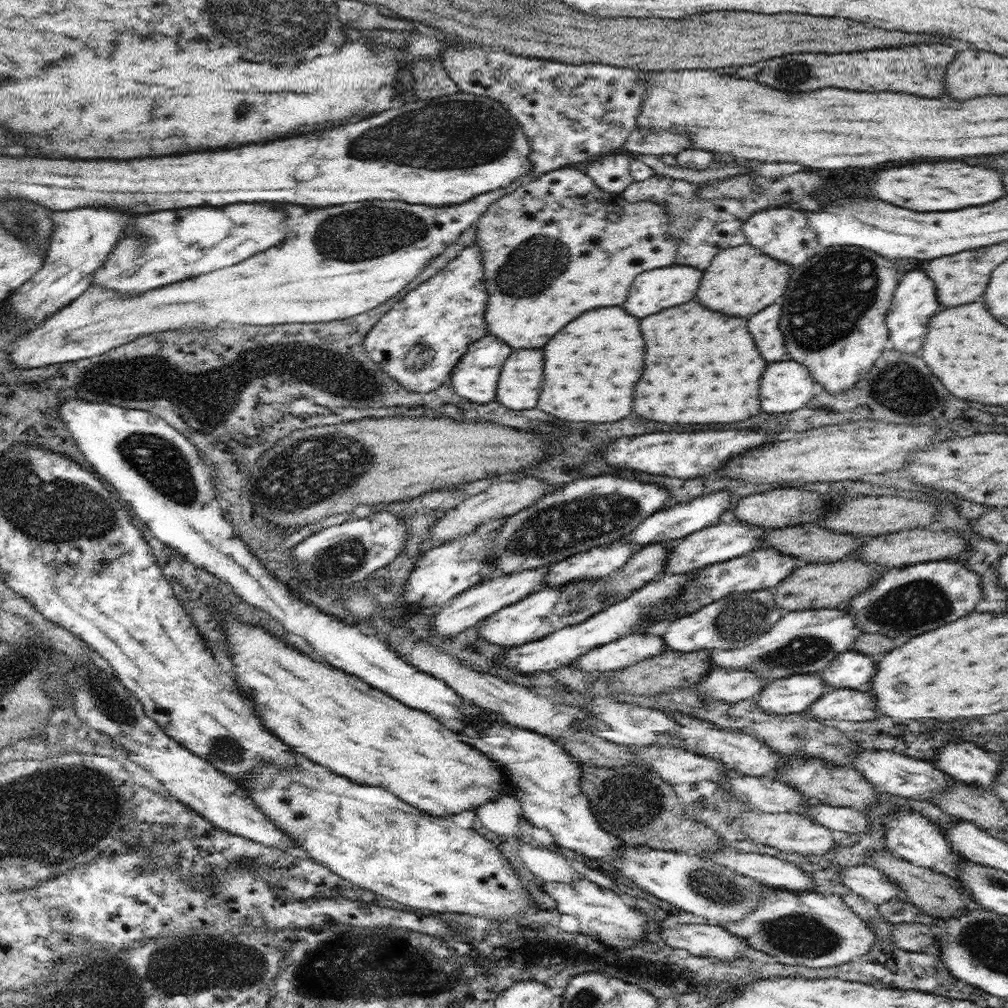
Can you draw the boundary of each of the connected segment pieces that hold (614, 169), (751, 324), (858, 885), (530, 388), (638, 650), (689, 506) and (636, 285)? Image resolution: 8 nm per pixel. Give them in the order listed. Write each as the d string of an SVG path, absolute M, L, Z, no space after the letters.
M625 151L594 157L586 162L585 173L592 178L600 190L622 193L634 181L629 170L633 159L632 155Z
M776 300L772 306L768 306L766 310L760 310L754 318L748 320L748 330L754 336L754 342L762 354L762 358L768 364L780 362L782 356L786 354L784 336L778 328L780 312L782 312L782 304L780 304L780 300Z
M870 864L839 866L839 880L850 891L874 905L904 897L904 892L896 886L896 883L893 883L880 869Z
M512 350L497 380L496 408L534 408L542 386L542 368L542 350Z
M634 633L603 644L598 648L593 648L590 652L579 656L577 661L572 662L570 666L582 669L584 672L604 672L607 674L649 656L657 655L666 649L663 637L647 633Z
M713 491L712 494L698 496L690 502L673 502L666 508L652 514L650 518L646 518L646 521L642 522L640 526L636 526L632 533L625 534L624 537L633 540L640 547L644 544L682 539L692 532L708 527L708 524L718 524L722 517L730 513L730 508L734 506L734 503L731 502L731 495L729 491Z
M674 263L670 266L644 271L637 274L632 282L632 290L628 294L628 300L624 302L624 310L628 310L628 314L632 314L636 318L646 318L650 314L660 312L662 308L684 304L694 298L696 290L700 286L700 278L702 278L700 270L684 264Z

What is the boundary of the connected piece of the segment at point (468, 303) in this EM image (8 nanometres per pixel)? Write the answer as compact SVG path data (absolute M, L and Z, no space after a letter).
M477 243L464 247L444 268L392 305L391 311L385 313L366 334L363 345L368 356L398 380L398 384L394 380L394 388L406 388L424 394L436 390L451 377L452 369L468 350L468 344L480 340L486 334L484 314L488 290L485 287L481 256L482 251Z

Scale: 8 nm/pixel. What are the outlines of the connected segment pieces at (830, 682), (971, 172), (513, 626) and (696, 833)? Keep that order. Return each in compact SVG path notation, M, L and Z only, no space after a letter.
M850 649L835 656L820 673L827 689L846 687L866 690L866 684L874 672L876 664L868 656Z
M926 162L926 164L912 164L912 166L890 166L886 170L880 170L878 174L874 174L872 180L868 180L868 194L878 196L884 202L896 204L900 208L910 208L916 212L942 212L942 210L958 210L958 208L966 208L966 206L980 206L980 204L988 204L994 202L1002 196L1006 196L1004 184L1002 184L1002 176L995 170L990 168L982 168L982 166L968 166L964 162Z
M612 576L597 578L596 580L576 580L566 586L541 587L530 593L522 600L505 606L502 610L495 612L480 622L480 637L485 638L492 644L506 647L517 647L544 637L548 634L576 626L588 617L600 612L604 607L618 602L618 600L607 600L605 586Z
M580 761L581 764L581 789L591 802L596 820L600 826L621 838L625 842L625 846L644 846L650 844L656 850L662 849L667 851L684 852L690 856L702 855L706 851L713 853L718 846L721 850L728 848L724 840L716 834L714 829L709 828L700 820L691 820L690 816L684 810L685 806L678 802L678 796L674 791L673 785L667 783L656 772L642 765L631 765L629 763L617 766L616 768L596 768L596 766L588 766Z

